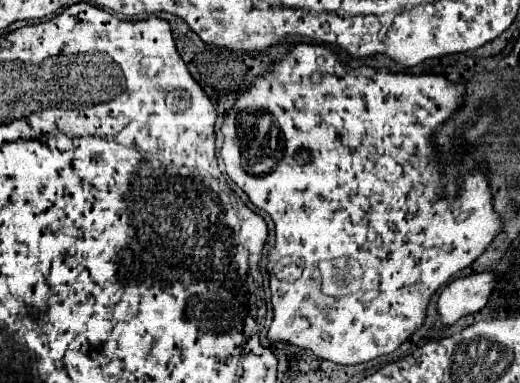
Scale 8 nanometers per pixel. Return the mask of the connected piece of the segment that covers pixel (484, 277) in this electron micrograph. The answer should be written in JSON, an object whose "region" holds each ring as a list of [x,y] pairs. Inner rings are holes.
{"region":[[[492,271],[472,273],[448,283],[438,299],[438,313],[444,325],[456,323],[460,317],[480,311],[494,291],[498,275]]]}

